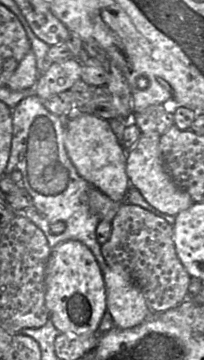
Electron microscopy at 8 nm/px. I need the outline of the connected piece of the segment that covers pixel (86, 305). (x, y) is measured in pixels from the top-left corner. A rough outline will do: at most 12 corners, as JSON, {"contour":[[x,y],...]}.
{"contour":[[78,240],[51,249],[45,304],[59,332],[99,333],[103,273]]}

